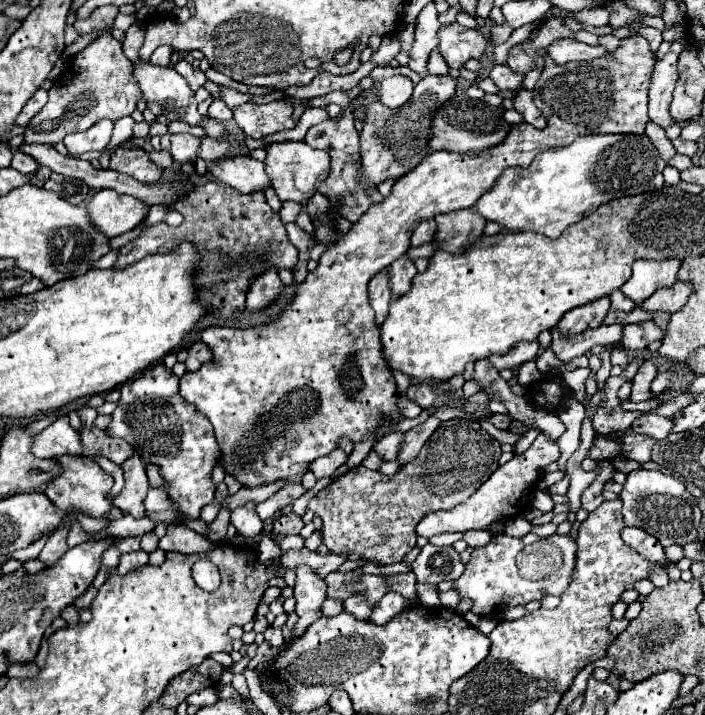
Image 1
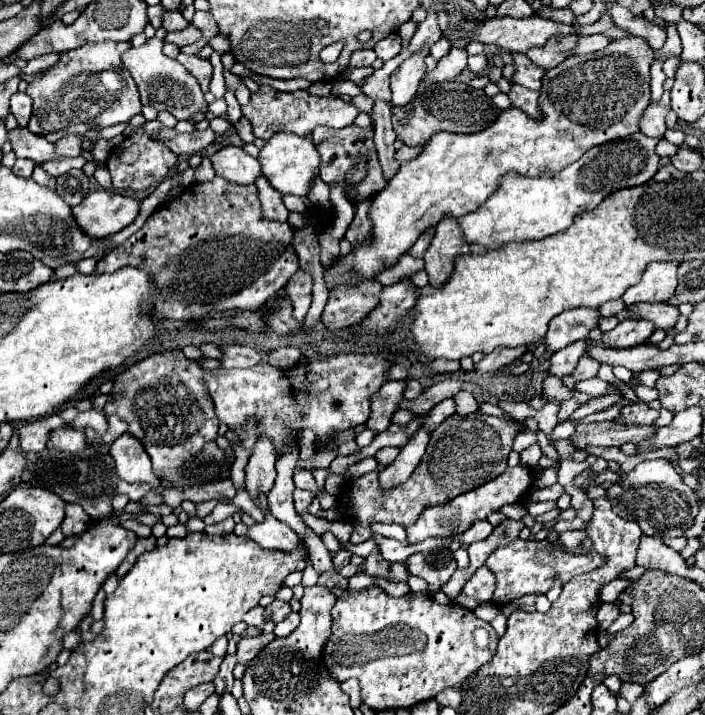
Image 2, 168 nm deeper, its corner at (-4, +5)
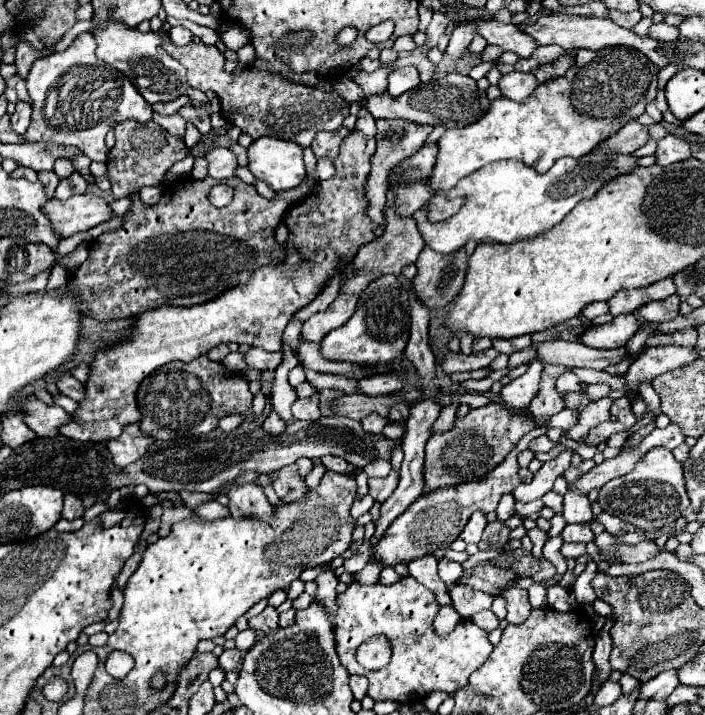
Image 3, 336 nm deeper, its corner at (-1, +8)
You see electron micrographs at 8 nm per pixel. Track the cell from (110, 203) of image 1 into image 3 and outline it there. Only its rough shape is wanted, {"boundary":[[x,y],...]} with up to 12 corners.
{"boundary":[[95,194],[51,198],[43,212],[63,238],[115,216]]}

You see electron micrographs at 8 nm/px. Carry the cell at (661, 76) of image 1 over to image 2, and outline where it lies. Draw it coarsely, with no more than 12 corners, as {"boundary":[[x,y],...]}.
{"boundary":[[660,103],[648,105],[640,119],[640,131],[662,139],[666,115]]}

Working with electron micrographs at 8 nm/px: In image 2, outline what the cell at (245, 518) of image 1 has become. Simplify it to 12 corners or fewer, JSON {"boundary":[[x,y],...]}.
{"boundary":[[258,439],[246,465],[254,499],[274,485],[276,451]]}

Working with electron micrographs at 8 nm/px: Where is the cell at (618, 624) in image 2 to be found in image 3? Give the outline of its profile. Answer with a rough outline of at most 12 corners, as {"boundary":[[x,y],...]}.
{"boundary":[[599,630],[593,660],[599,668],[599,684],[611,674],[611,636]]}

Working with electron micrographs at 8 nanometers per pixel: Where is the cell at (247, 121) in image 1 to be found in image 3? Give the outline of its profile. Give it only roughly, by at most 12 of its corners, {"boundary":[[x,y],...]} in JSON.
{"boundary":[[215,45],[173,46],[193,88],[253,140],[309,146],[347,114],[337,92],[223,70]]}

